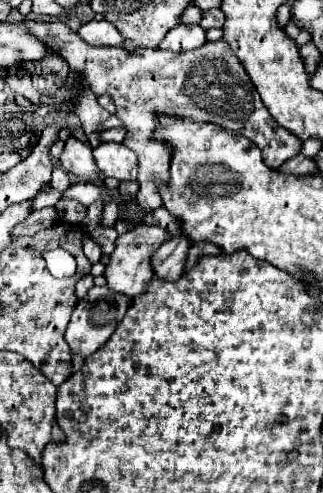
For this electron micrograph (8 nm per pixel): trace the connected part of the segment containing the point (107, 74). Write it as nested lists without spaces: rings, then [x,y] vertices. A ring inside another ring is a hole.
[[[23,22],[35,36],[49,36],[49,40],[57,40],[57,44],[61,44],[61,58],[71,66],[71,70],[85,72],[87,84],[93,88],[93,92],[97,96],[109,94],[115,102],[115,116],[127,130],[123,144],[139,156],[139,192],[135,198],[141,212],[151,212],[163,206],[155,186],[155,176],[169,180],[169,148],[165,148],[165,144],[149,144],[149,136],[155,128],[151,118],[153,112],[213,122],[221,128],[243,134],[261,148],[263,158],[271,168],[283,166],[289,158],[301,152],[303,142],[297,140],[293,132],[285,132],[285,128],[275,124],[273,116],[269,116],[267,108],[257,96],[253,82],[225,40],[205,42],[201,48],[183,54],[165,52],[159,48],[145,48],[145,52],[125,52],[125,48],[93,48],[85,44],[81,36],[77,36],[77,32],[65,22]]]

